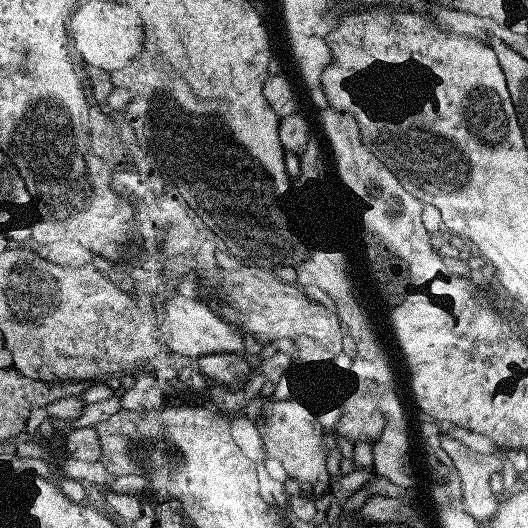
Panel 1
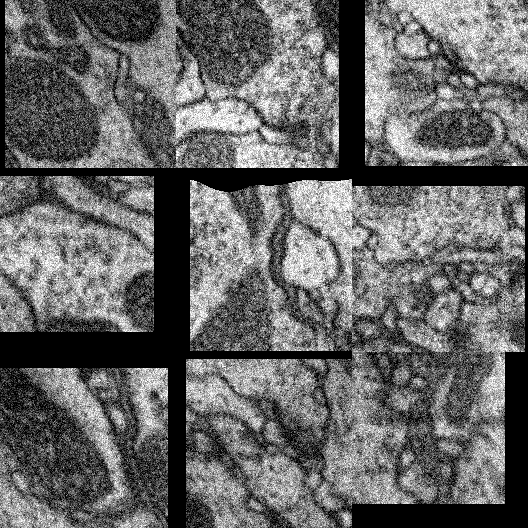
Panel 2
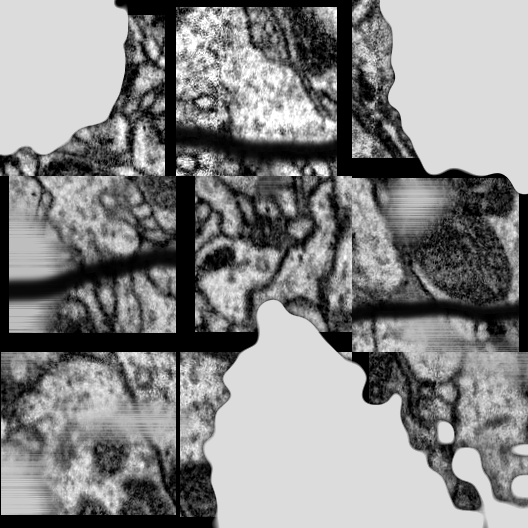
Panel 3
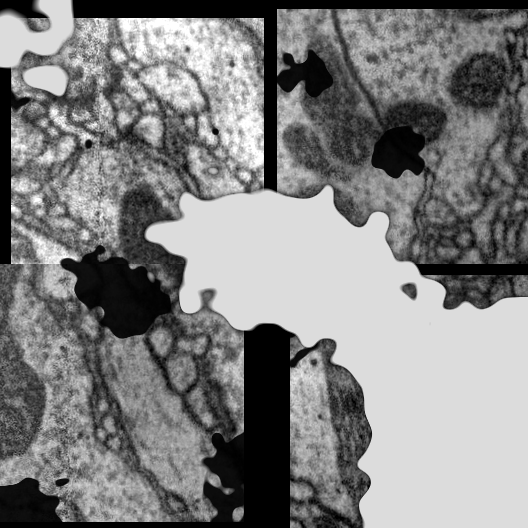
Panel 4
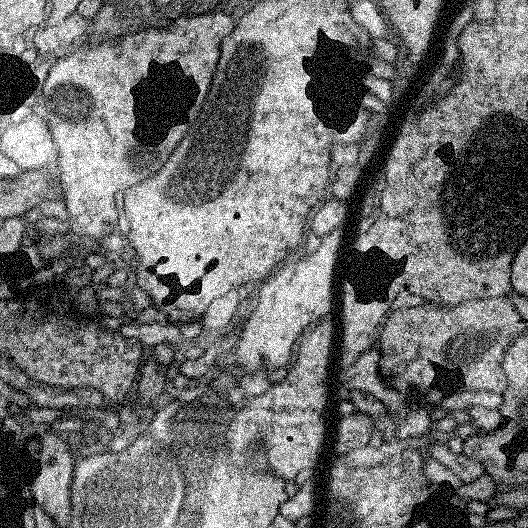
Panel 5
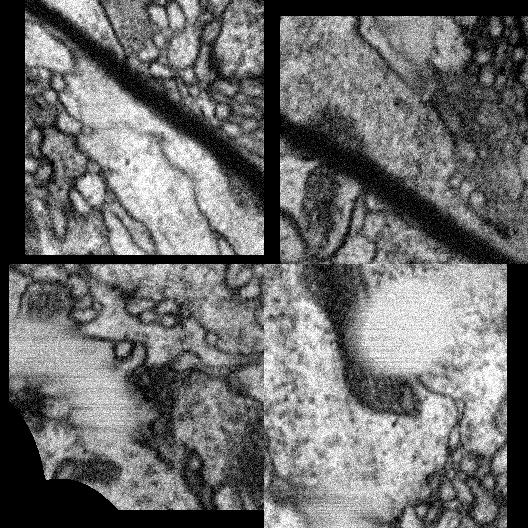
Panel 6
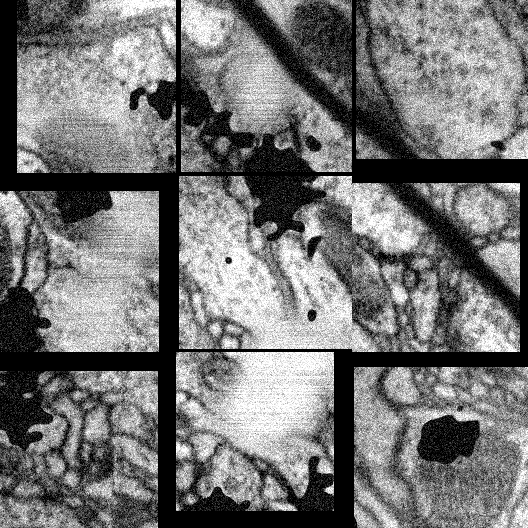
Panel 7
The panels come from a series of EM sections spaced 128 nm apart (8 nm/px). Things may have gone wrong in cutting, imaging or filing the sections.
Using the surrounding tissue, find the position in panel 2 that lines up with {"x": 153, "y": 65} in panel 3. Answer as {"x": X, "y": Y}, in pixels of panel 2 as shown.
{"x": 465, "y": 111}

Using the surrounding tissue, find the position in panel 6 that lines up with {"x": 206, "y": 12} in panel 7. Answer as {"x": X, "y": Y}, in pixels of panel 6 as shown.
{"x": 452, "y": 45}

